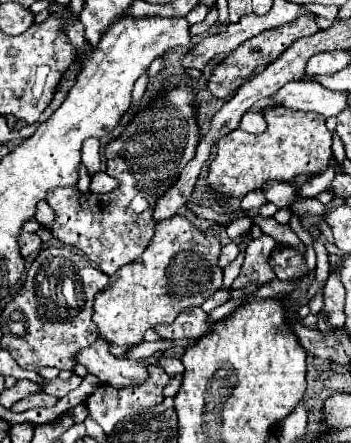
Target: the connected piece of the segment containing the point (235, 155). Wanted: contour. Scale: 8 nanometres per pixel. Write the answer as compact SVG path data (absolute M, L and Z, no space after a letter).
M274 106L262 108L262 116L266 120L264 134L236 130L218 140L206 174L212 192L244 198L248 192L262 190L266 182L294 182L298 176L320 176L326 172L332 160L332 132L326 128L324 116Z

